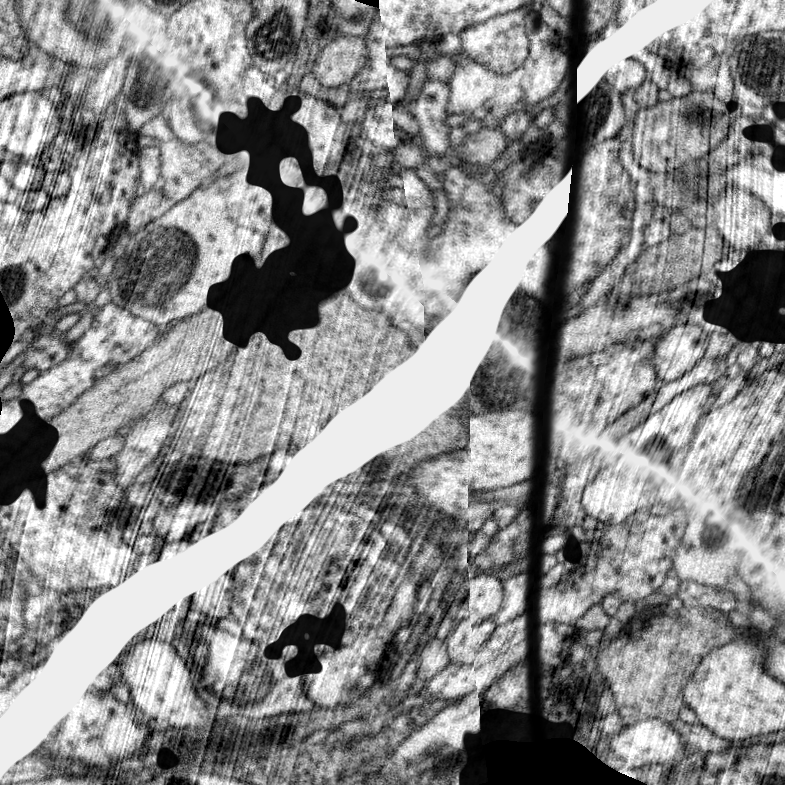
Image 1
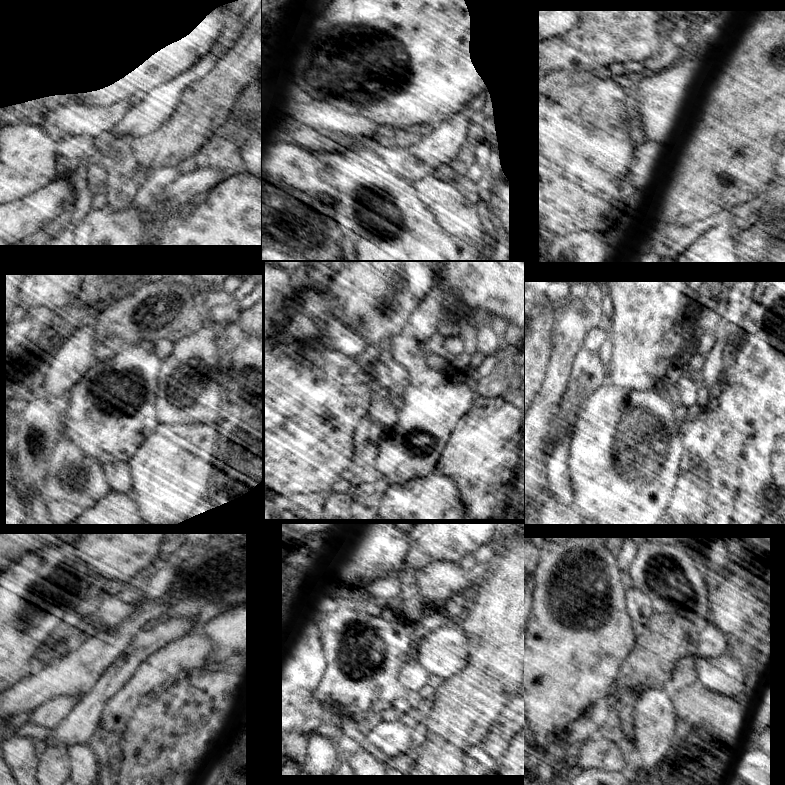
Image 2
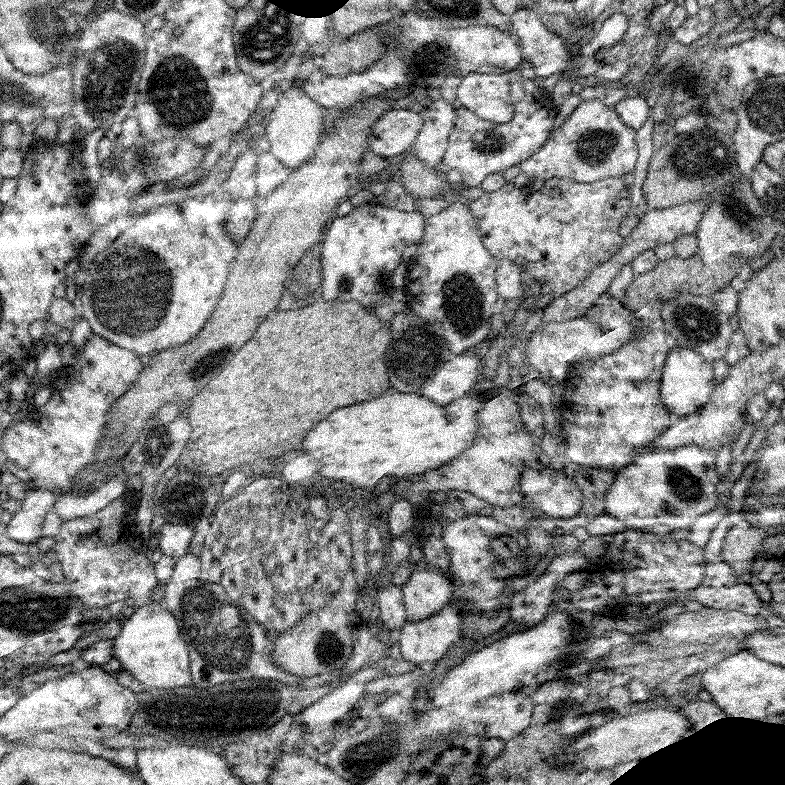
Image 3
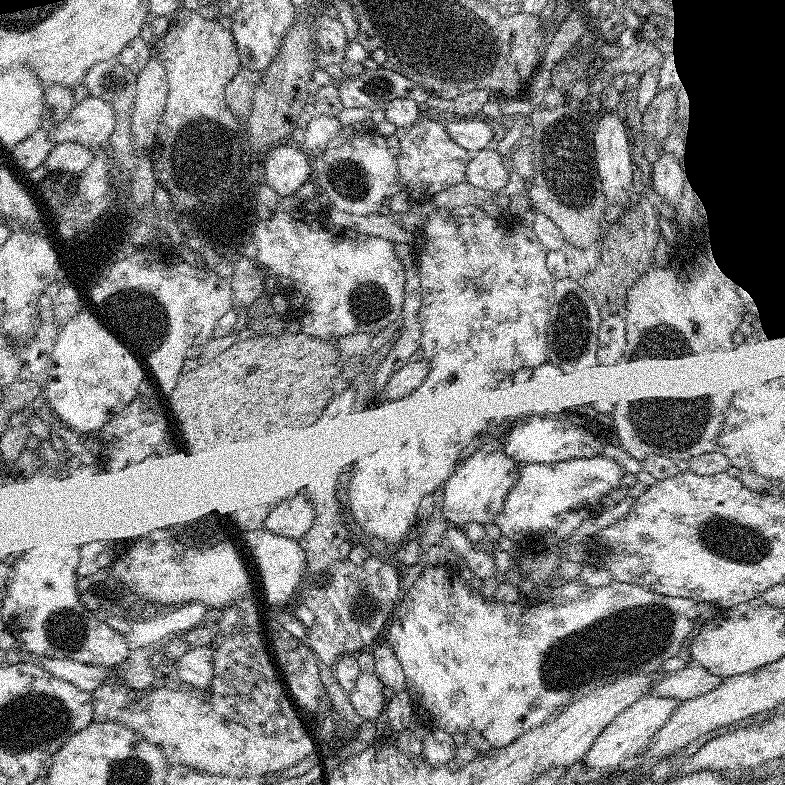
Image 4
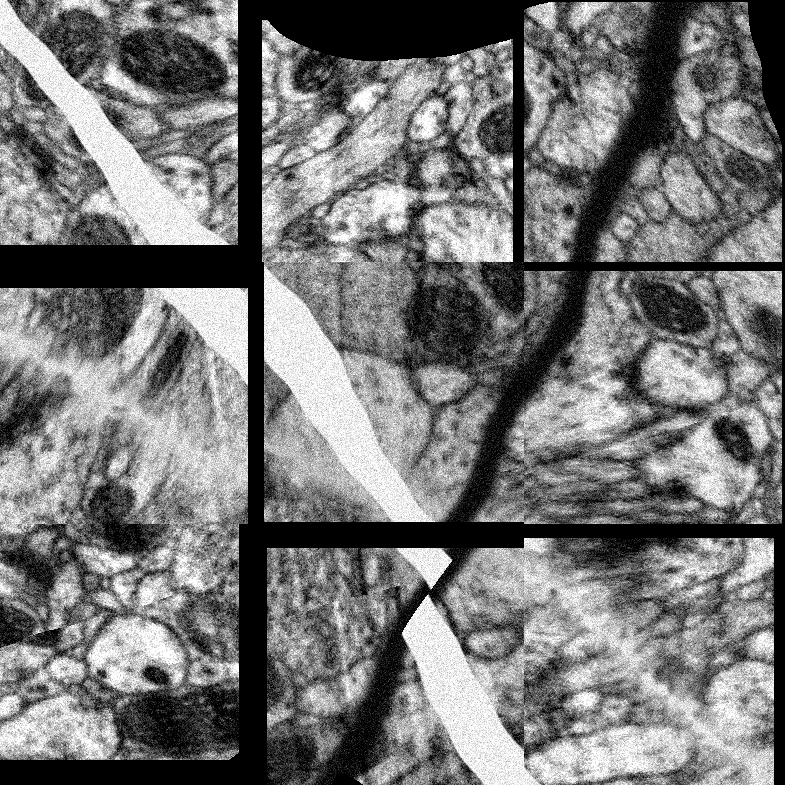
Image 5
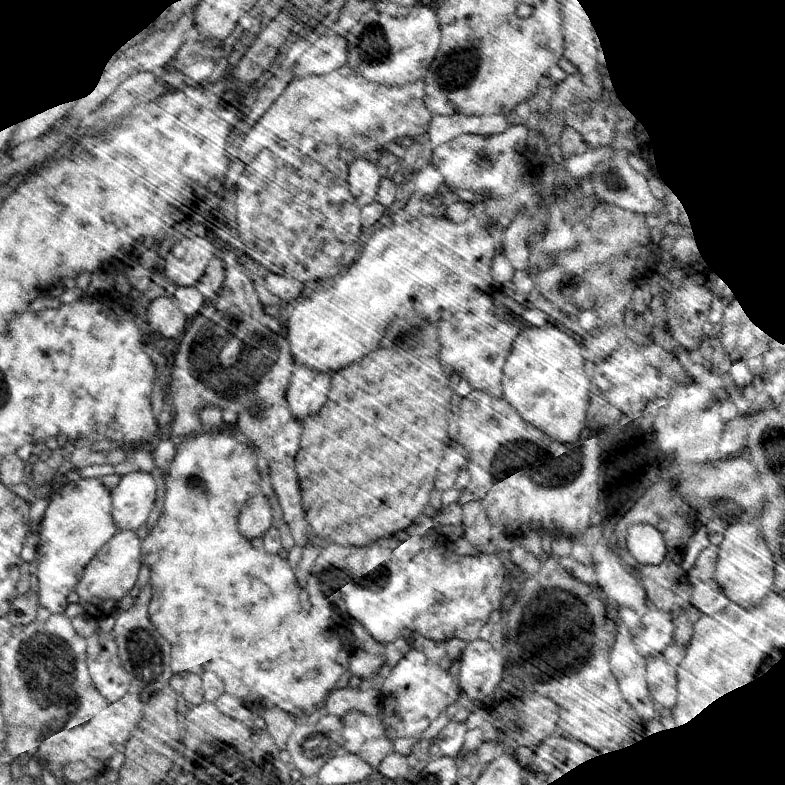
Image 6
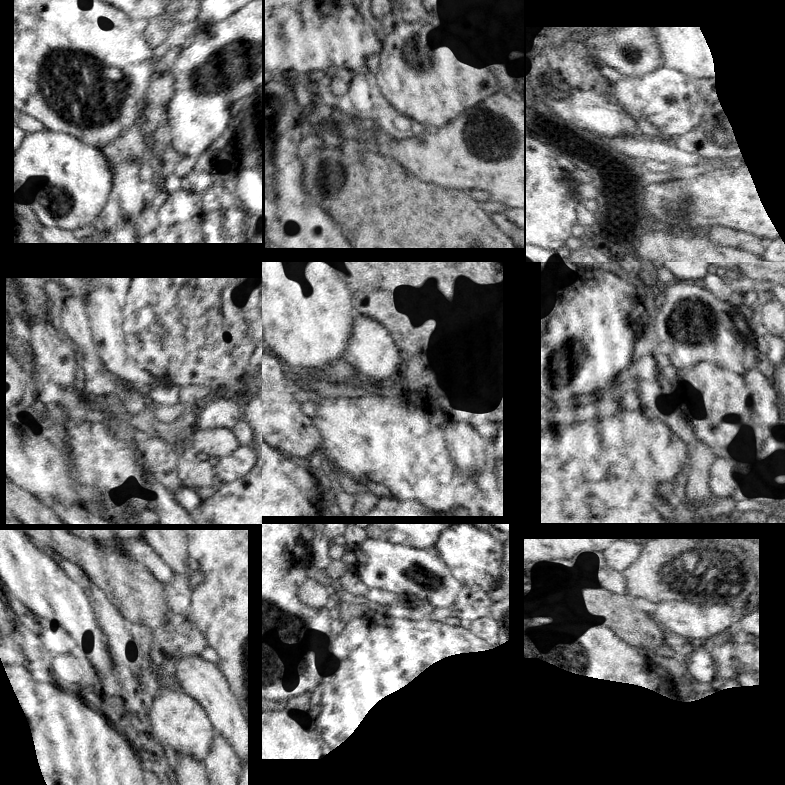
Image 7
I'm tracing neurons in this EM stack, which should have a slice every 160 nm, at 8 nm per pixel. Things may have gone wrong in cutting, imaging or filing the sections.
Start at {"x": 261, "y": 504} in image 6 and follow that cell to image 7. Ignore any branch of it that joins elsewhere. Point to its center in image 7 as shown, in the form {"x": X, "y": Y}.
{"x": 466, "y": 447}

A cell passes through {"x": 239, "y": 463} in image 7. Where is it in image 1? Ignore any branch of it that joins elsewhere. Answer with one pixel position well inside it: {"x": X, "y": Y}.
{"x": 454, "y": 683}

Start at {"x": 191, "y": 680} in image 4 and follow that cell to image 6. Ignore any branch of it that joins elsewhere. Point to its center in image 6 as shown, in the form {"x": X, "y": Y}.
{"x": 362, "y": 179}

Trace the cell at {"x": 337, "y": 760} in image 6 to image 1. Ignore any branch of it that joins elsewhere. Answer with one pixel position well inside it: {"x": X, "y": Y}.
{"x": 623, "y": 73}

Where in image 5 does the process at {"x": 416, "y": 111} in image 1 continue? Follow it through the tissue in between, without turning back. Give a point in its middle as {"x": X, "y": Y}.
{"x": 460, "y": 98}

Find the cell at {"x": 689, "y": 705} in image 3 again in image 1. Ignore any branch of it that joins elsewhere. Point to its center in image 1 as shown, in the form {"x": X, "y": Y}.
{"x": 698, "y": 739}

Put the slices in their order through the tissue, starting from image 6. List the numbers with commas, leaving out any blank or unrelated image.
6, 4, 7, 2, 5, 3, 1

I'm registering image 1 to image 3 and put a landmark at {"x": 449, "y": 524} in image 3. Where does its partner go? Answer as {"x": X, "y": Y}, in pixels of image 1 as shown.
{"x": 506, "y": 534}

